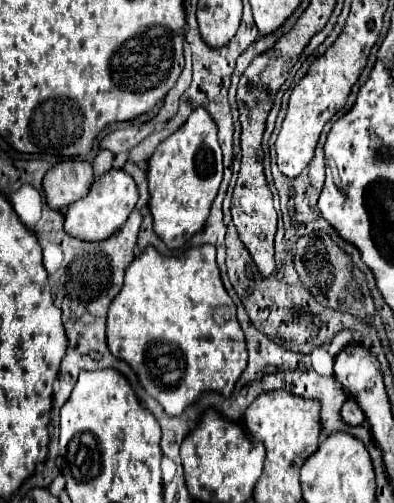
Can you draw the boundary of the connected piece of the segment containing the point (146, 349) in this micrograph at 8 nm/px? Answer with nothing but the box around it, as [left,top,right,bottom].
[107,247,247,415]

